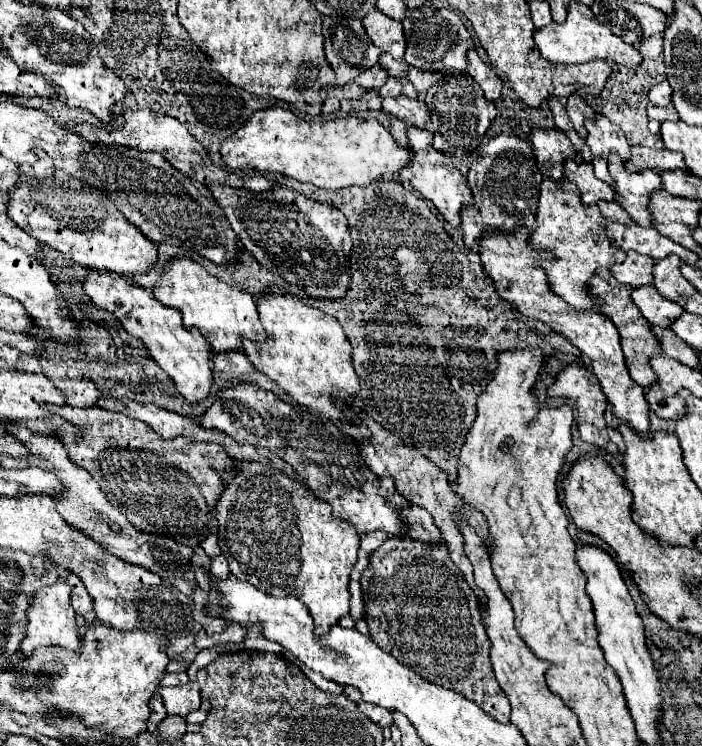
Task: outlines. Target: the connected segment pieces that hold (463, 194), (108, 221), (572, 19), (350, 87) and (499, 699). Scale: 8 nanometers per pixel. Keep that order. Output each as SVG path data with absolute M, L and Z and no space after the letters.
M410 127L408 129L408 139L410 139L410 147L412 147L412 161L410 161L410 169L412 169L412 179L410 185L428 201L432 201L432 205L438 209L438 213L444 217L444 221L448 221L452 227L460 227L460 211L468 205L472 205L472 193L470 187L466 183L466 179L462 177L462 173L456 169L456 165L440 151L436 151L432 147L432 133L426 129L418 129L418 127Z
M42 153L42 159L36 159L36 165L18 167L20 183L16 183L16 191L4 193L6 213L36 241L64 253L88 269L114 271L126 277L144 273L156 263L156 243L146 239L98 189L68 177L68 173L56 173L46 153Z
M572 1L568 5L568 17L564 23L550 23L544 29L534 31L534 43L540 53L540 57L552 61L552 63L586 63L590 59L604 59L608 63L622 63L628 67L636 67L642 63L642 55L636 47L626 45L620 37L616 37L610 29L600 25L586 5L578 5Z
M348 83L344 87L332 87L326 93L332 97L338 97L338 99L360 99L366 91L362 87L358 87L356 83Z
M496 685L496 721L500 723L510 721L510 705L508 705L508 699L504 697L504 691L500 691L498 685Z

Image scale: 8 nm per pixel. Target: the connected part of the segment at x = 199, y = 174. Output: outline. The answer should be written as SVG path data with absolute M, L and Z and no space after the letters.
M126 109L124 111L124 119L126 119L126 123L124 123L123 128L113 131L107 131L89 123L77 124L69 122L63 127L69 132L84 137L91 143L120 144L140 149L140 151L158 151L158 153L162 153L166 157L166 161L172 163L172 167L180 169L186 177L190 177L190 179L194 179L194 181L198 181L202 185L208 185L210 181L218 181L218 183L226 183L230 187L244 187L244 181L236 173L222 171L214 163L210 163L208 153L200 147L200 143L188 133L188 129L178 119L174 119L170 115L164 115L164 113L150 111L150 109L140 109L140 111Z

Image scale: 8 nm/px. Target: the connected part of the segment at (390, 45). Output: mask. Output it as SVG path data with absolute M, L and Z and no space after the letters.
M374 9L372 13L368 13L368 17L362 19L362 25L378 49L388 51L396 61L404 61L406 40L400 21L392 21L390 17L384 17L384 13Z

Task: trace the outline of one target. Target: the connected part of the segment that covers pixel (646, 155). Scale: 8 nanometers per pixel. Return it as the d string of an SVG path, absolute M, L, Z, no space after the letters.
M632 147L632 157L624 167L632 173L640 173L644 169L652 171L676 171L676 169L686 169L682 153L674 153L668 149L654 149L654 147Z

